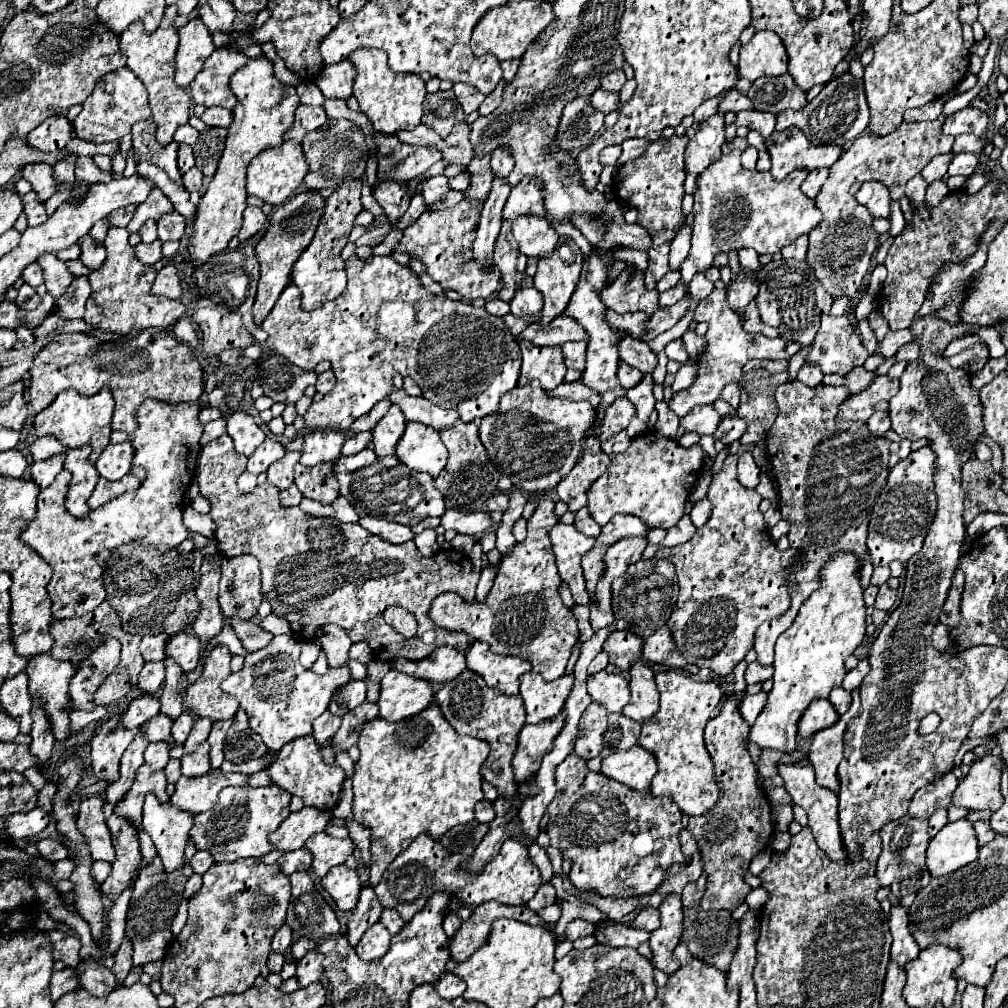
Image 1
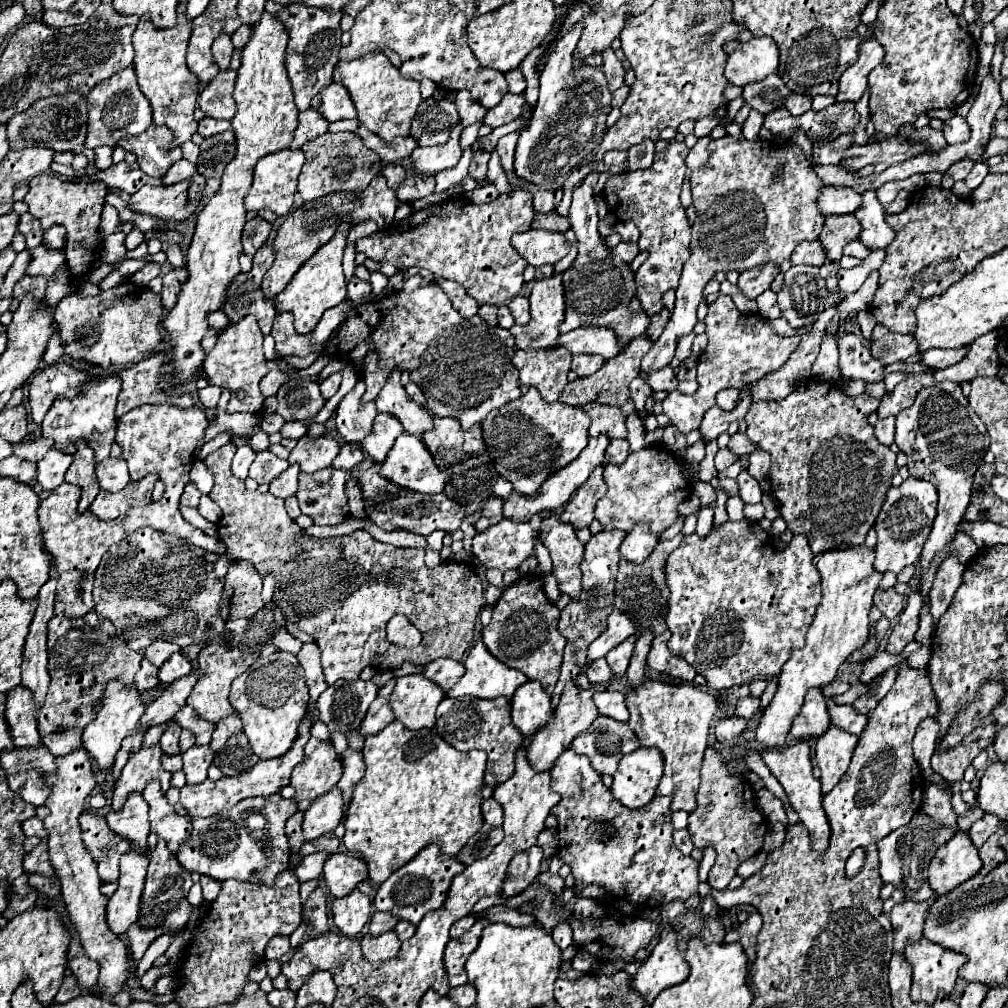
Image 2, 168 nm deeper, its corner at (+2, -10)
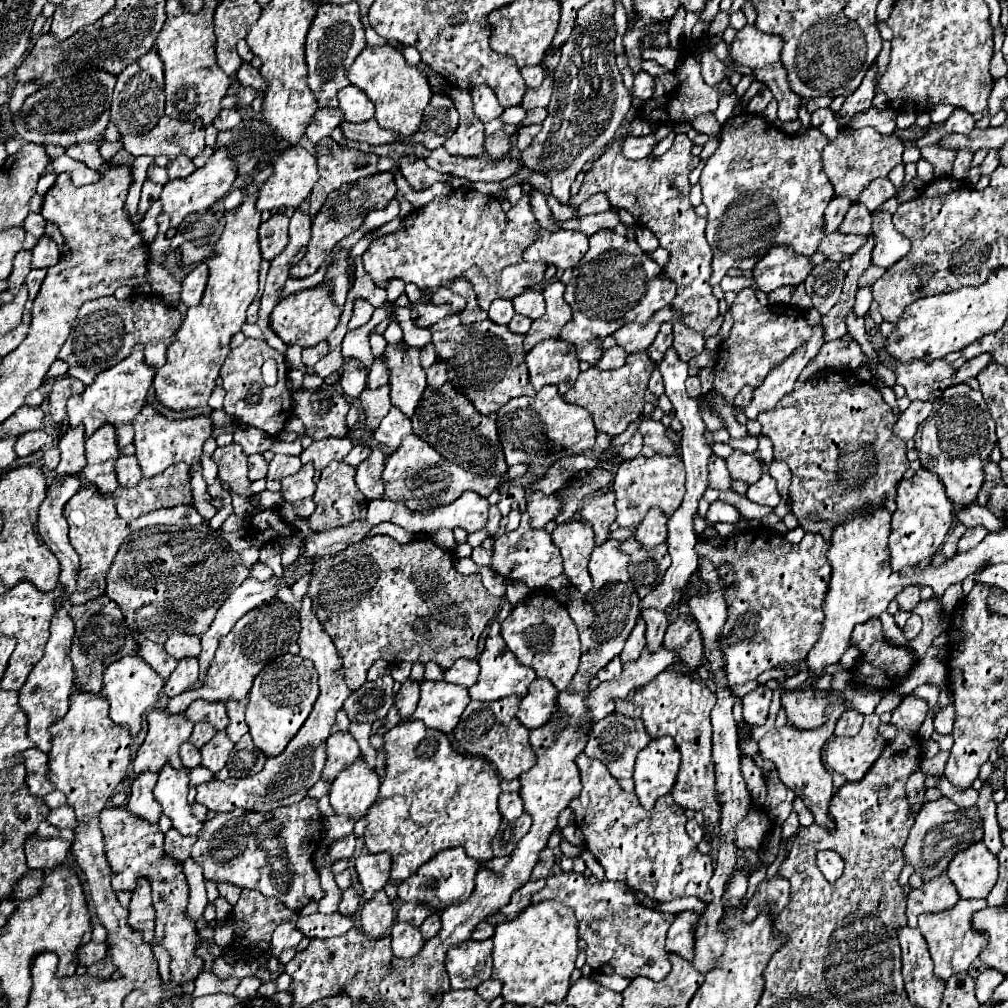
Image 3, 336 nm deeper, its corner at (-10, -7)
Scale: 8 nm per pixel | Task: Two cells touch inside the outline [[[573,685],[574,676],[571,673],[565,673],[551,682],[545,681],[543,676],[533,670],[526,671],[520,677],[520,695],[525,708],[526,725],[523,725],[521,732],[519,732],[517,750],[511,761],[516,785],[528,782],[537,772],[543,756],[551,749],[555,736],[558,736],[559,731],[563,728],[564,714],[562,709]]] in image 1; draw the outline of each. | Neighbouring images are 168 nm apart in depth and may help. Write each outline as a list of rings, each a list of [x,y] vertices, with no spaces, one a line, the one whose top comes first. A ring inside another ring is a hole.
[[[535,671],[520,677],[520,695],[526,714],[526,724],[540,723],[558,717],[574,685],[574,676],[565,673],[551,682]]]
[[[564,714],[540,723],[523,725],[519,732],[517,750],[511,768],[516,785],[528,782],[539,769],[543,756],[551,749],[555,736],[563,728]]]

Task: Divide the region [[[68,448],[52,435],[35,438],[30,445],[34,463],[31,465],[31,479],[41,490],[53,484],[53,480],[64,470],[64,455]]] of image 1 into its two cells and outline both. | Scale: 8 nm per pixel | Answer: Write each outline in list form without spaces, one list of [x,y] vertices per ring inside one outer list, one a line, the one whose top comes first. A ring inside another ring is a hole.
[[[52,435],[35,438],[30,445],[30,451],[34,461],[45,461],[47,458],[64,456],[67,454],[67,450],[68,448]]]
[[[56,456],[45,461],[34,461],[31,465],[31,479],[41,490],[53,484],[53,480],[61,470],[64,470],[64,456]]]

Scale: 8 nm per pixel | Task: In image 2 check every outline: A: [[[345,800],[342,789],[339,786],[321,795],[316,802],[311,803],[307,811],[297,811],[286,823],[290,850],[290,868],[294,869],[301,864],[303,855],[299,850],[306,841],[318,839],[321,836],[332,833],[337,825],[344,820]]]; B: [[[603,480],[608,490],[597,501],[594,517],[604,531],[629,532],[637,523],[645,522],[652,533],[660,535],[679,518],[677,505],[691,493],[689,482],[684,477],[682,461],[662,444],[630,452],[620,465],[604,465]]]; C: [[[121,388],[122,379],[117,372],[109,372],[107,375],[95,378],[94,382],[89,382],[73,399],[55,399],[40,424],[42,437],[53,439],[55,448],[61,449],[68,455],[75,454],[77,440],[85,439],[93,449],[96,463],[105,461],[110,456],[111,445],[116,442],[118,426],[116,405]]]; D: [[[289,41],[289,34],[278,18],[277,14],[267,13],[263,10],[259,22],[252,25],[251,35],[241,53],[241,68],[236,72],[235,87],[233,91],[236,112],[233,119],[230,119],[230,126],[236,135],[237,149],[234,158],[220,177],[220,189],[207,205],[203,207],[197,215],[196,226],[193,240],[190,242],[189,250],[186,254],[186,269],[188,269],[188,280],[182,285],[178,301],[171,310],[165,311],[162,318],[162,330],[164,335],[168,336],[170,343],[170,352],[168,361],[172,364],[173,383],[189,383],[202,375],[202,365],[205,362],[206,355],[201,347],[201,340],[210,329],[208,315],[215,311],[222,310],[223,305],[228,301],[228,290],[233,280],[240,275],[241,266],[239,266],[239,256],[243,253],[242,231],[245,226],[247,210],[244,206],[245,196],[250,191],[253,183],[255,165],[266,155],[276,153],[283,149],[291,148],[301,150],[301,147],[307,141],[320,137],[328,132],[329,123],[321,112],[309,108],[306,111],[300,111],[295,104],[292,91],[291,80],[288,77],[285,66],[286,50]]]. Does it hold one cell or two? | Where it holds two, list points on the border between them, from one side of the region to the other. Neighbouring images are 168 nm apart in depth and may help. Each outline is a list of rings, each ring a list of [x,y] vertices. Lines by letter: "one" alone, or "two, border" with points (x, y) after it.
A: two, border (304, 812), (301, 825), (304, 841)
B: one
C: one
D: two, border (300, 111), (297, 115), (297, 126), (293, 132), (290, 147)

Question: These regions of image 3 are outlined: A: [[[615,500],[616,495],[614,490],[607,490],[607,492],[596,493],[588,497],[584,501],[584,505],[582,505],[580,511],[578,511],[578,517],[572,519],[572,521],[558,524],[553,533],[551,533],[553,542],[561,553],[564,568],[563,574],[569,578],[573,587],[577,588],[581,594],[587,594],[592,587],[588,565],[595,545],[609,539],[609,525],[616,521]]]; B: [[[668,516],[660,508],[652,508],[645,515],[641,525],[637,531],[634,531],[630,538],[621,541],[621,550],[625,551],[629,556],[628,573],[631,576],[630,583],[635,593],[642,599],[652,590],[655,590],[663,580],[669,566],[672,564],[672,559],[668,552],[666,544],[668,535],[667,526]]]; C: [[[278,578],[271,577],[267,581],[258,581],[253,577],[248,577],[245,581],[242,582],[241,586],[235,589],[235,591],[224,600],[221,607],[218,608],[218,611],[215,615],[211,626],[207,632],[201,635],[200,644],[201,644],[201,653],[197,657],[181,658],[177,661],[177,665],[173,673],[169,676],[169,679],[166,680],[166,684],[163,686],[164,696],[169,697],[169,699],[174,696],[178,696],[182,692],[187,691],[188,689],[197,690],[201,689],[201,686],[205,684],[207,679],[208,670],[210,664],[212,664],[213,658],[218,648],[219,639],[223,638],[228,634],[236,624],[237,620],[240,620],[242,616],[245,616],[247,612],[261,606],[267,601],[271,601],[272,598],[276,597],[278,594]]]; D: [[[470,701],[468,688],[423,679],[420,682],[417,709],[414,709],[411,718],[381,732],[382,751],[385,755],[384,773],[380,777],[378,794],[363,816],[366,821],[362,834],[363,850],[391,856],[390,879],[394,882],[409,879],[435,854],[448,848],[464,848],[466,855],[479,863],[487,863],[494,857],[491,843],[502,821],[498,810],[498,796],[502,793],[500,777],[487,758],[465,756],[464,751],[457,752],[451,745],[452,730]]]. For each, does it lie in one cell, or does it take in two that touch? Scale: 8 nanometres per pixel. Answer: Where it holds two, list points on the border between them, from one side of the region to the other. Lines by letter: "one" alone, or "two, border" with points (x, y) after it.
A: two, border (577, 517), (583, 519), (591, 526), (596, 544)
B: two, border (633, 534), (633, 538), (646, 550), (660, 543), (665, 543)
C: two, border (196, 657), (199, 669), (197, 679), (190, 688)
D: two, border (409, 719), (420, 720), (427, 727), (450, 735)

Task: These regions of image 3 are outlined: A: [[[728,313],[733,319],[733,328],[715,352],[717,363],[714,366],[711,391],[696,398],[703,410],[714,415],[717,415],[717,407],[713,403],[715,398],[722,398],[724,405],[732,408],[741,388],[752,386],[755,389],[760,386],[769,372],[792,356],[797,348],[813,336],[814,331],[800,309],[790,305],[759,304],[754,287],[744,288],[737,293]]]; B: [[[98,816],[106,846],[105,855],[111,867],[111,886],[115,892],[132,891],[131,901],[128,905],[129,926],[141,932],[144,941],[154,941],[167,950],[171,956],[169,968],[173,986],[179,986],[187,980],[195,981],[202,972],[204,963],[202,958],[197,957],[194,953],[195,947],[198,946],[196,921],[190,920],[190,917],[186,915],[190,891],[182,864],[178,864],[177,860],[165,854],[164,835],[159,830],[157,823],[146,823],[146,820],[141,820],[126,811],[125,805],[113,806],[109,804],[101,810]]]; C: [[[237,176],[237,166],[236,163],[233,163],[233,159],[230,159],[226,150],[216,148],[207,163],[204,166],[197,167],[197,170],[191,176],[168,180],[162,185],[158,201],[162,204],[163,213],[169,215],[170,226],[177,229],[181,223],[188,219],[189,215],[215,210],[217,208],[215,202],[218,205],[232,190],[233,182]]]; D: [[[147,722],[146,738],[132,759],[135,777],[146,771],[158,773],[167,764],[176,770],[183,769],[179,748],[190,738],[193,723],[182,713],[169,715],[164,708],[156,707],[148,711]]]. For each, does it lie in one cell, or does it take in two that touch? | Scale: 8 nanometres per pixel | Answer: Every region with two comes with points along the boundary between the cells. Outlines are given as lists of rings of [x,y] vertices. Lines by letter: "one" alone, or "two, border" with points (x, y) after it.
A: one
B: two, border (132, 890), (140, 876), (149, 882), (155, 911), (154, 940)
C: one
D: one

